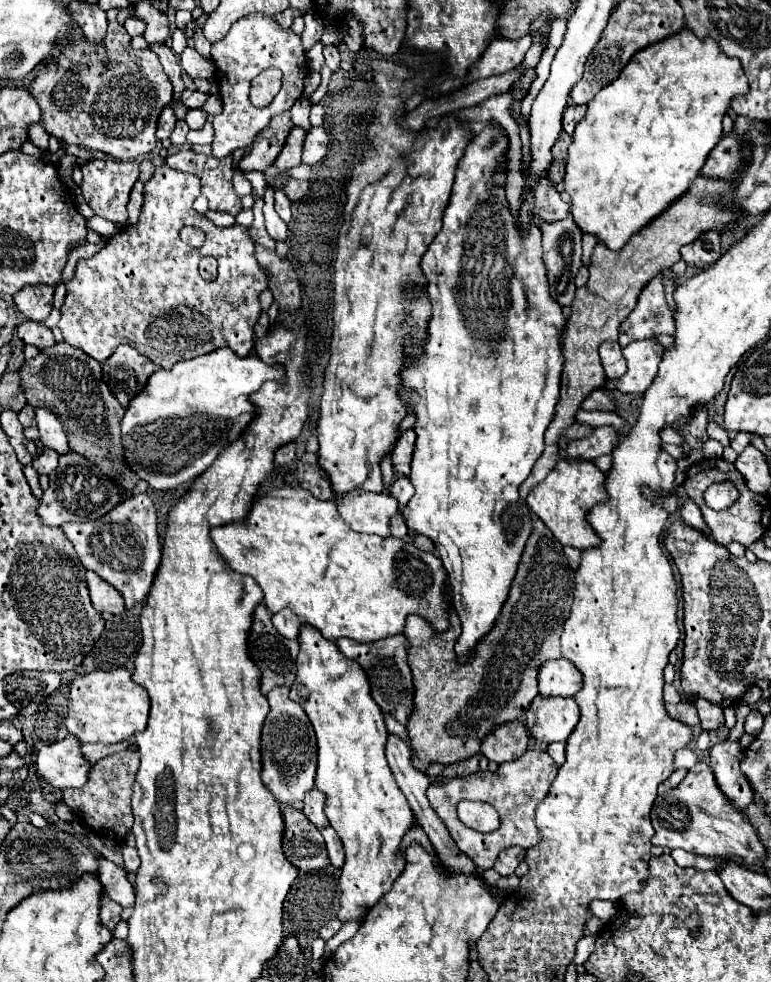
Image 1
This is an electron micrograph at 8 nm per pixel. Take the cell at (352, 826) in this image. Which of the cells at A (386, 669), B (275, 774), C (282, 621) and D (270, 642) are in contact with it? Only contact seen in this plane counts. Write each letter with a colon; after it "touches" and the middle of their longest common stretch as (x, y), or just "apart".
A: touches (365, 673)
B: touches (313, 731)
C: touches (299, 630)
D: touches (295, 662)

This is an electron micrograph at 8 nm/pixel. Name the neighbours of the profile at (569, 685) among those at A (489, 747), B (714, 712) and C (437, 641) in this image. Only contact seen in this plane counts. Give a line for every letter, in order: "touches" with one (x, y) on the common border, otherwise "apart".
A: apart
B: apart
C: touches (538, 669)

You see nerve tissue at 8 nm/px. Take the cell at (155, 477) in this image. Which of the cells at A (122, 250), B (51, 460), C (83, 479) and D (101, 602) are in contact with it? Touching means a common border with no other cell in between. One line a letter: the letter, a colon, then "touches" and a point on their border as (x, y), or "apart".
A: touches (208, 353)
B: apart
C: apart
D: apart

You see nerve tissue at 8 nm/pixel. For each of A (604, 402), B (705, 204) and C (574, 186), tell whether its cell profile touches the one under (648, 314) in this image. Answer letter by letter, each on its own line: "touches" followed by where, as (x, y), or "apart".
A: apart
B: touches (637, 300)
C: apart

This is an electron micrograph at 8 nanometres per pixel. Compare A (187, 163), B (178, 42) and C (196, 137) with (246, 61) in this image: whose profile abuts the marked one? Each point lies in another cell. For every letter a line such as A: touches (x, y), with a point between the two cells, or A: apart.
A: touches (220, 157)
B: apart
C: touches (213, 131)

